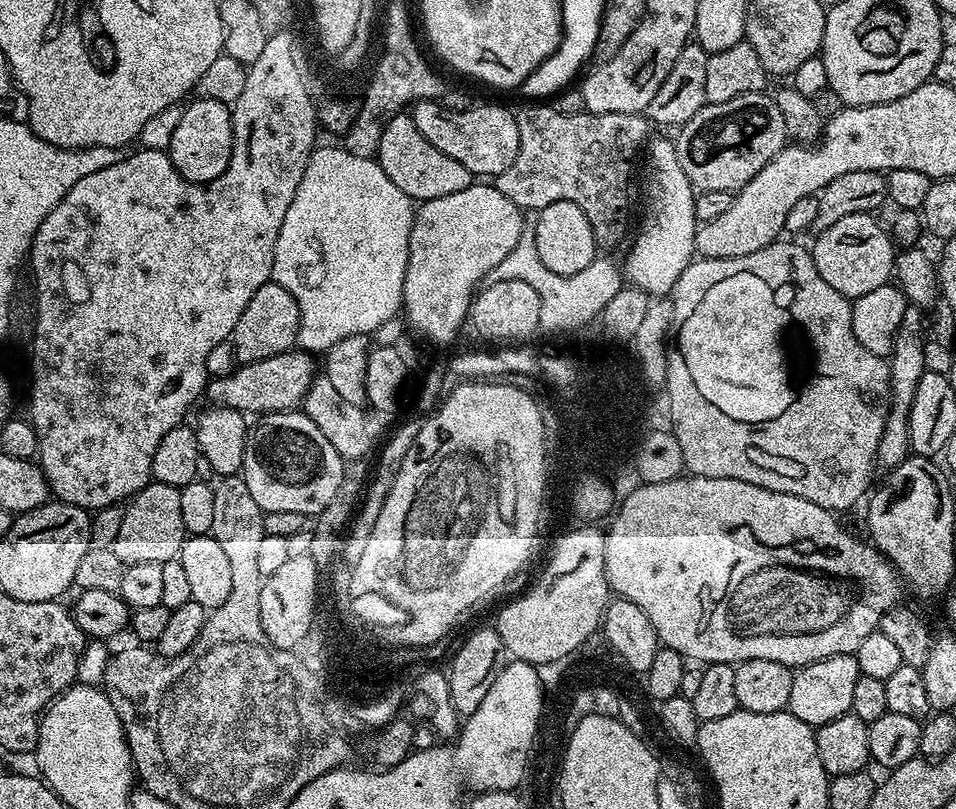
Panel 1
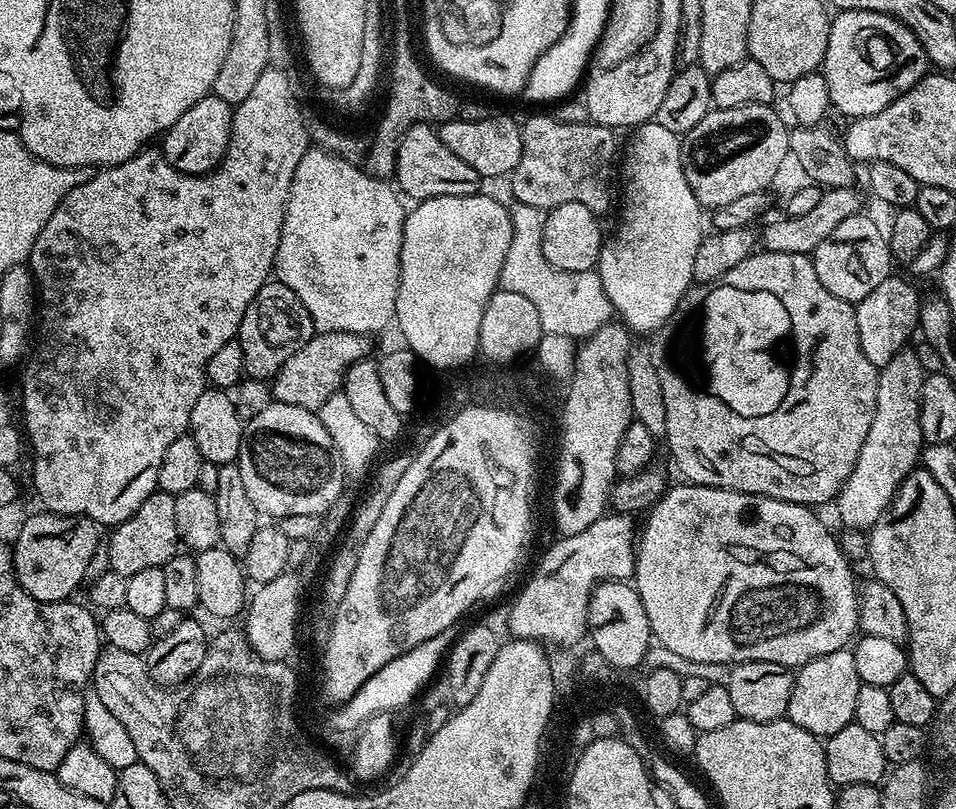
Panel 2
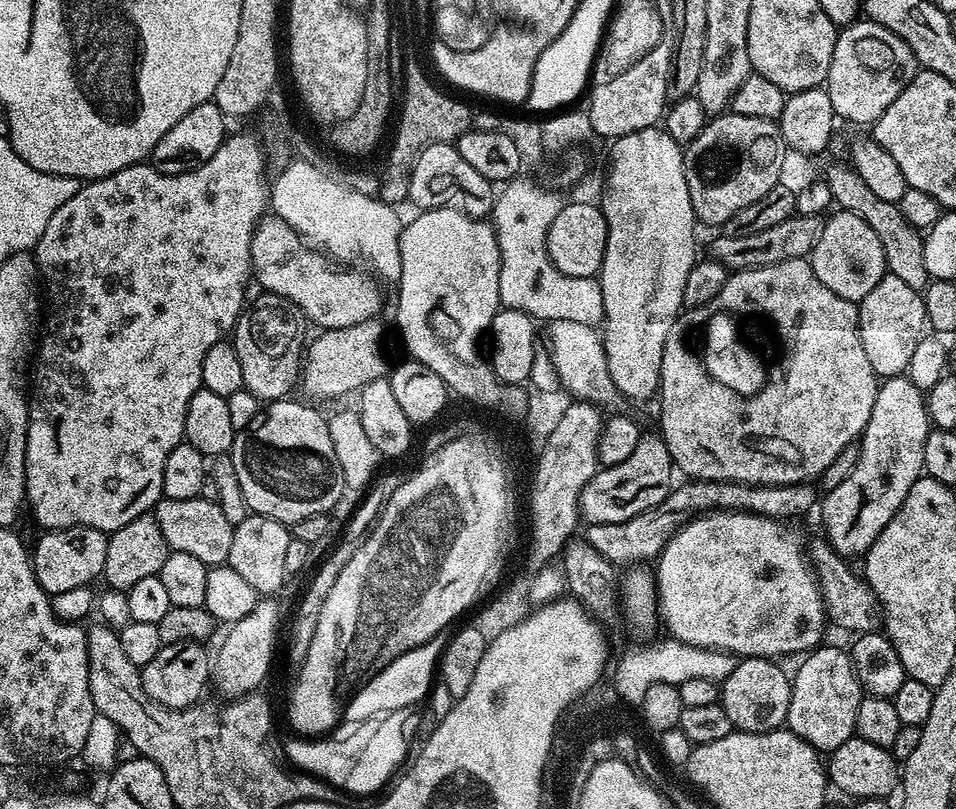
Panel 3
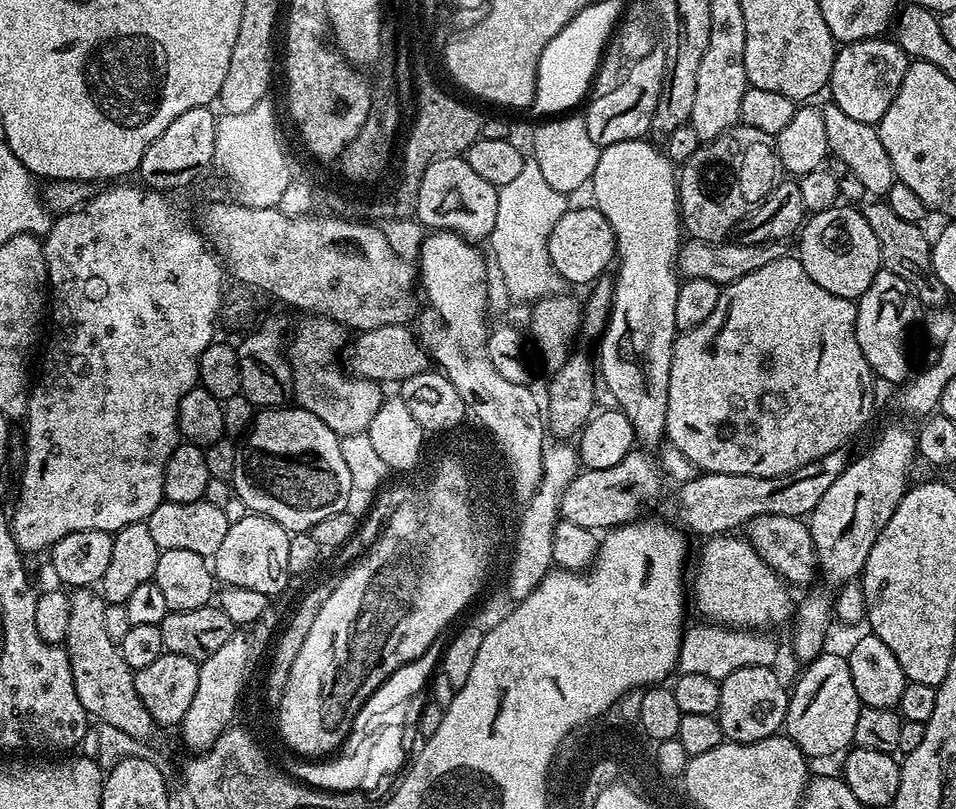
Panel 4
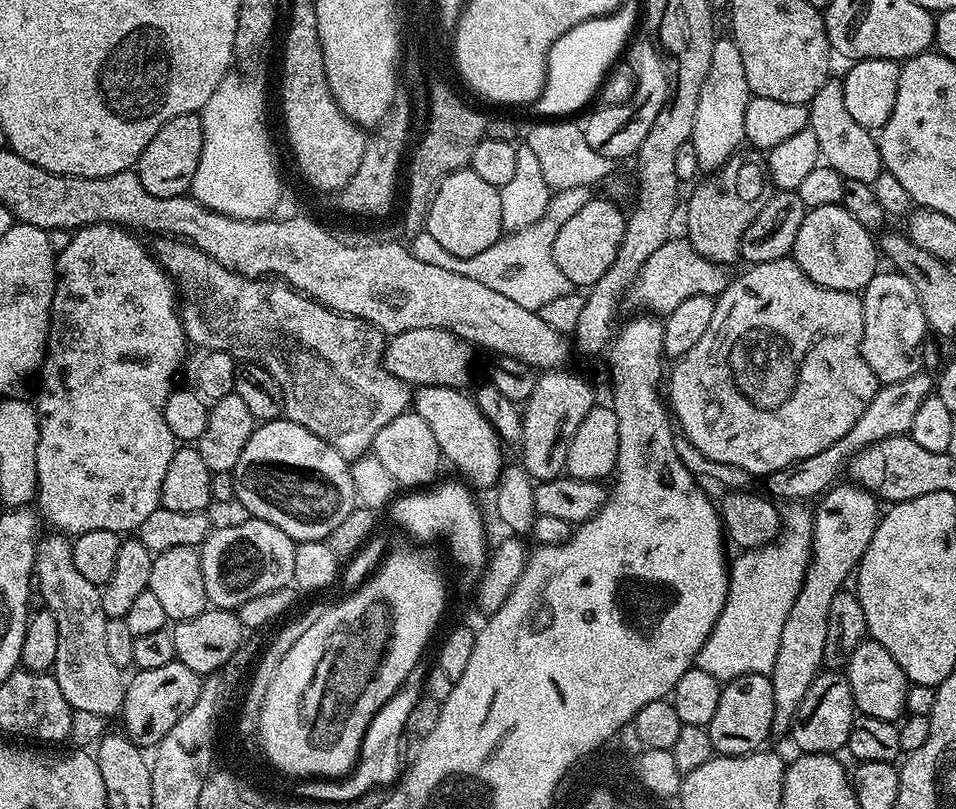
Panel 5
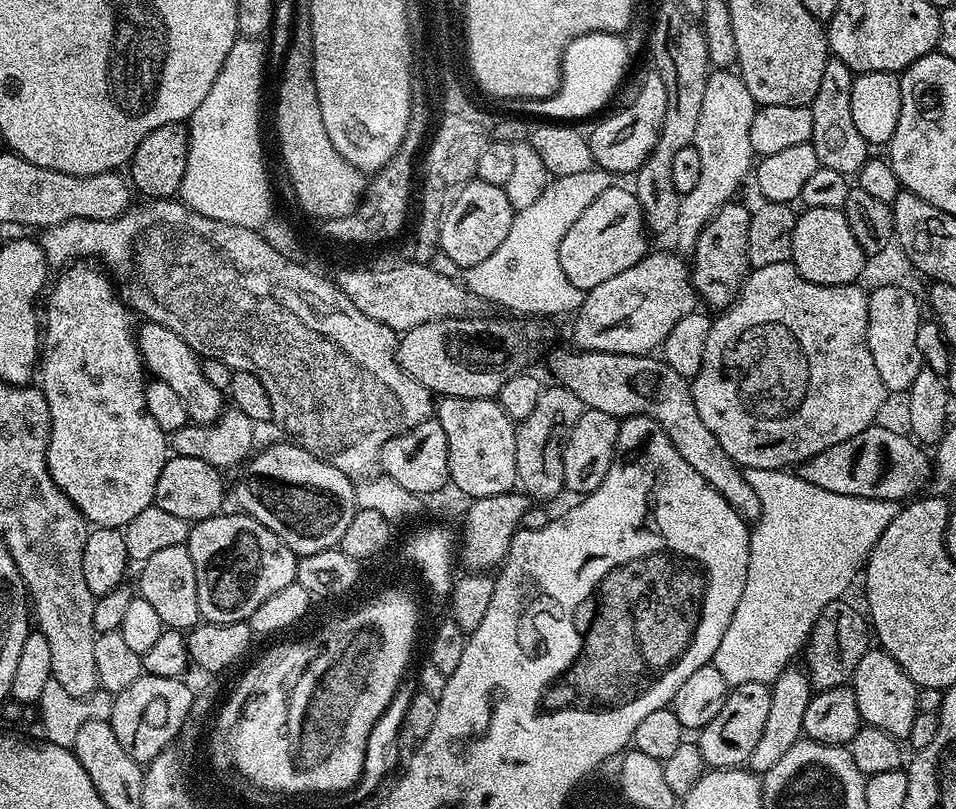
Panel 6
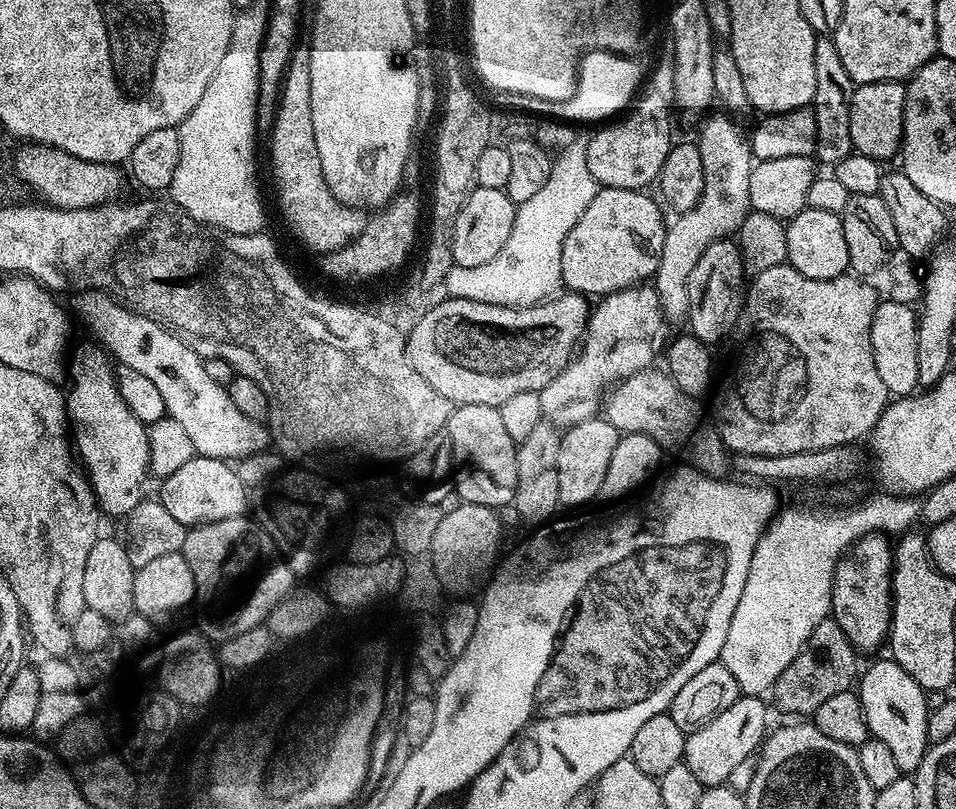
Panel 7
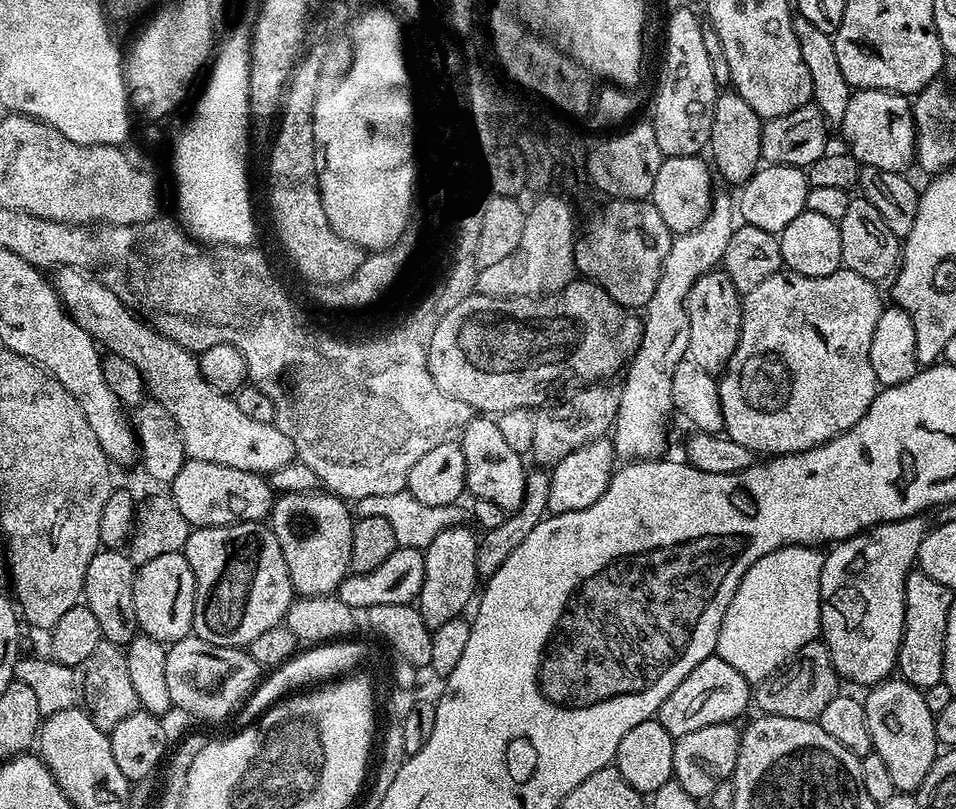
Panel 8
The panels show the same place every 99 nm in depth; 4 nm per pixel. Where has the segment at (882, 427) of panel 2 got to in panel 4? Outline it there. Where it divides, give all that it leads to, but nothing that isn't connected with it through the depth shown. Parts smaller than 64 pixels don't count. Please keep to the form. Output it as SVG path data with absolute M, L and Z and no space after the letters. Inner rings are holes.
M888 424L873 442L872 449L857 460L855 457L844 467L830 490L822 494L822 502L818 502L810 514L807 526L814 538L819 571L833 586L863 573L864 563L878 534L886 522L890 522L890 514L894 514L898 502L910 487L908 467L917 456L916 432L904 424Z

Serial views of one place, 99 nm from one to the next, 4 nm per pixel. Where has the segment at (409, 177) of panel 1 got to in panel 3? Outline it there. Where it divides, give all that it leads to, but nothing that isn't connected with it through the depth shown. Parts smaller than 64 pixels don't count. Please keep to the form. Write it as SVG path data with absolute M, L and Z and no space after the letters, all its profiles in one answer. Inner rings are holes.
M455 143L428 144L417 155L414 162L412 173L410 174L410 186L408 200L416 203L417 209L425 210L429 208L457 208L468 216L484 218L491 213L494 203L494 184L474 166L464 161L462 154L458 154Z

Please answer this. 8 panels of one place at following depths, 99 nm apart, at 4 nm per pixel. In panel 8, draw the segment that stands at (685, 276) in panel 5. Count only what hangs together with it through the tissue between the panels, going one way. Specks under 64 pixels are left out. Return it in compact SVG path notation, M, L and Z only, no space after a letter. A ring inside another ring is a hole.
M601 382L577 388L571 394L565 395L561 404L549 402L536 412L534 446L530 456L540 463L537 465L555 466L571 452L595 440L603 440L611 433L618 414L621 389L611 388L610 385L611 383Z

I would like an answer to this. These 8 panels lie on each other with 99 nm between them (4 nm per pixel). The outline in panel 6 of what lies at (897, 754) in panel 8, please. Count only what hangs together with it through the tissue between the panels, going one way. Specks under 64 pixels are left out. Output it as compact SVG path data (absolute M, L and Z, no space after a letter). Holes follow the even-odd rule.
M876 646L862 654L861 661L854 670L850 686L858 698L860 719L864 724L878 726L886 730L886 734L897 738L907 738L910 734L910 726L917 714L918 686L908 677L906 670L902 670L902 666L898 666L898 662L890 658L888 652Z

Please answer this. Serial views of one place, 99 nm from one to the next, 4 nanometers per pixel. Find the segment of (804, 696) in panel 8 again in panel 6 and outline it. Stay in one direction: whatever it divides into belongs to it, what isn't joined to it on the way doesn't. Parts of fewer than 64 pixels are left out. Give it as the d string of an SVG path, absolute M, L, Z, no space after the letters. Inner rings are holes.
M838 599L822 610L815 620L808 643L804 647L805 671L815 691L837 688L848 684L861 661L862 654L870 648L870 626L867 617L845 599Z

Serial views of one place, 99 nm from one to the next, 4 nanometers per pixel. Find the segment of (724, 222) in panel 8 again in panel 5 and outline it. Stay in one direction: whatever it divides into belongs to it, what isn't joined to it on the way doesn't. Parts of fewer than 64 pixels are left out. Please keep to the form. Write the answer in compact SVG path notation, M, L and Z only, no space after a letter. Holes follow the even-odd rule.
M717 38L706 82L702 82L702 94L698 94L698 110L694 113L694 130L690 141L698 154L701 173L707 174L721 168L728 159L737 155L739 148L736 147L745 143L744 123L749 99L746 69L742 67L742 54L738 54L735 40Z

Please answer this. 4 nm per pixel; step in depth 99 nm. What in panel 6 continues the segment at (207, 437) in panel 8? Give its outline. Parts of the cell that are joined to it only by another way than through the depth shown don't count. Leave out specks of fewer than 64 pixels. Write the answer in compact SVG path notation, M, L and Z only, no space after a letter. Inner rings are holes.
M151 322L141 323L137 333L137 344L141 349L145 369L155 379L166 382L186 404L189 421L193 424L213 425L226 407L225 397L210 382L206 382L206 374L202 367L201 357L174 330L166 330L166 326Z

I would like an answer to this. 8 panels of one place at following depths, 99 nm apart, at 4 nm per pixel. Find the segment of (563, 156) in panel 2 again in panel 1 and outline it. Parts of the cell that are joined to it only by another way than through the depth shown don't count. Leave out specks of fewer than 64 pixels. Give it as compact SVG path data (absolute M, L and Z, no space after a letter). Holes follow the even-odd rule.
M532 102L529 108L524 108L521 112L515 113L518 122L518 158L514 158L514 162L507 170L502 170L502 174L495 177L494 185L496 189L502 192L515 206L521 210L539 210L550 206L554 202L574 202L574 206L578 206L578 210L582 210L582 214L586 214L586 218L590 222L590 226L596 232L597 245L612 248L624 236L624 220L620 217L619 204L623 202L624 195L628 192L628 187L632 184L632 159L636 155L641 155L642 149L649 143L648 128L650 129L650 121L647 115L635 112L634 114L594 114L593 112L582 112L576 114L559 113L553 106L549 106L544 102Z

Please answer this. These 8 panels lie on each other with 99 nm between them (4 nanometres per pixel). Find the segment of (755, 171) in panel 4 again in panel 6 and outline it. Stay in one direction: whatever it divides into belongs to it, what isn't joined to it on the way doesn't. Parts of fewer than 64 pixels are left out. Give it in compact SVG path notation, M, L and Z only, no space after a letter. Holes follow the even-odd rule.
M733 202L722 206L722 210L710 218L702 234L698 234L698 242L690 253L692 285L696 288L697 297L709 304L709 309L723 310L731 306L748 279L750 265L746 242L750 238L751 217L749 205Z

